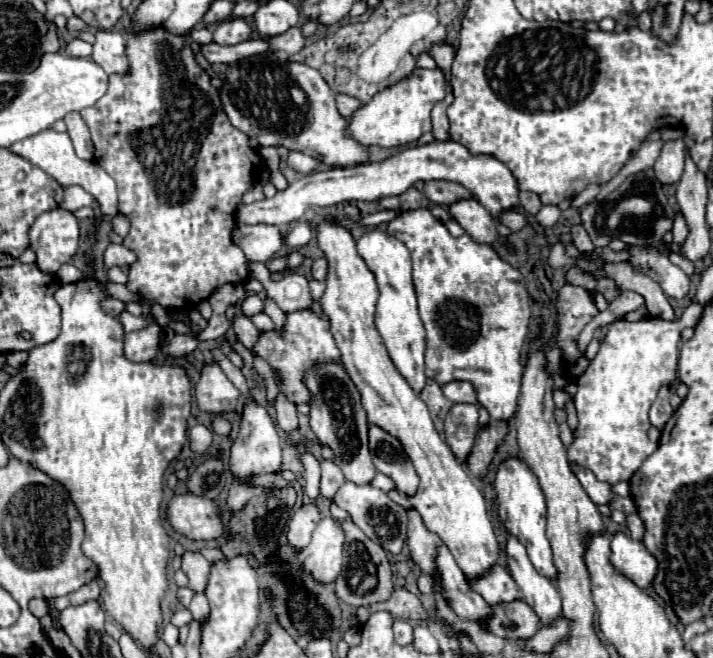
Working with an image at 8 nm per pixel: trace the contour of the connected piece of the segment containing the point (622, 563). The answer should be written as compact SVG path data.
M616 533L612 537L612 563L642 589L652 585L658 571L658 561L646 549L646 545L630 539L624 533Z

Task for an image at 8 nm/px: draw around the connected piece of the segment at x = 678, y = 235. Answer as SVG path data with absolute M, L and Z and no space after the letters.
M676 213L676 219L674 219L674 227L672 227L672 233L674 233L674 245L680 245L682 243L682 233L688 233L688 227L686 227L686 221L680 213Z

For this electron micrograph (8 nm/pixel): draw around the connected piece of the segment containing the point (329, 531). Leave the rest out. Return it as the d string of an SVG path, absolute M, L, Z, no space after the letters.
M326 517L316 527L316 531L312 535L312 543L306 549L302 549L300 559L304 559L304 567L308 567L308 571L312 571L312 575L316 575L316 579L320 579L320 583L330 583L340 573L340 569L342 569L344 537L346 535L344 535L344 529L342 529L340 521L334 519L334 517Z

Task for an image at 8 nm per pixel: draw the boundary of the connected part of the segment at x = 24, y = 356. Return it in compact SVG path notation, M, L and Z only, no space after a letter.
M17 351L7 354L7 364L15 369L20 369L28 359L28 352Z

